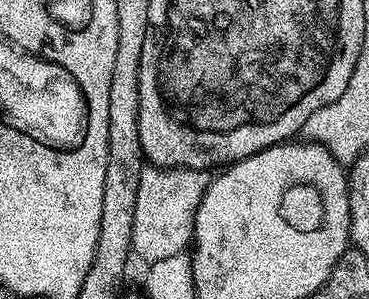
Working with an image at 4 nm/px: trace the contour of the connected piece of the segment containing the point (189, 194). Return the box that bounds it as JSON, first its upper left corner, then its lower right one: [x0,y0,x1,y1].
[131,165,198,264]

